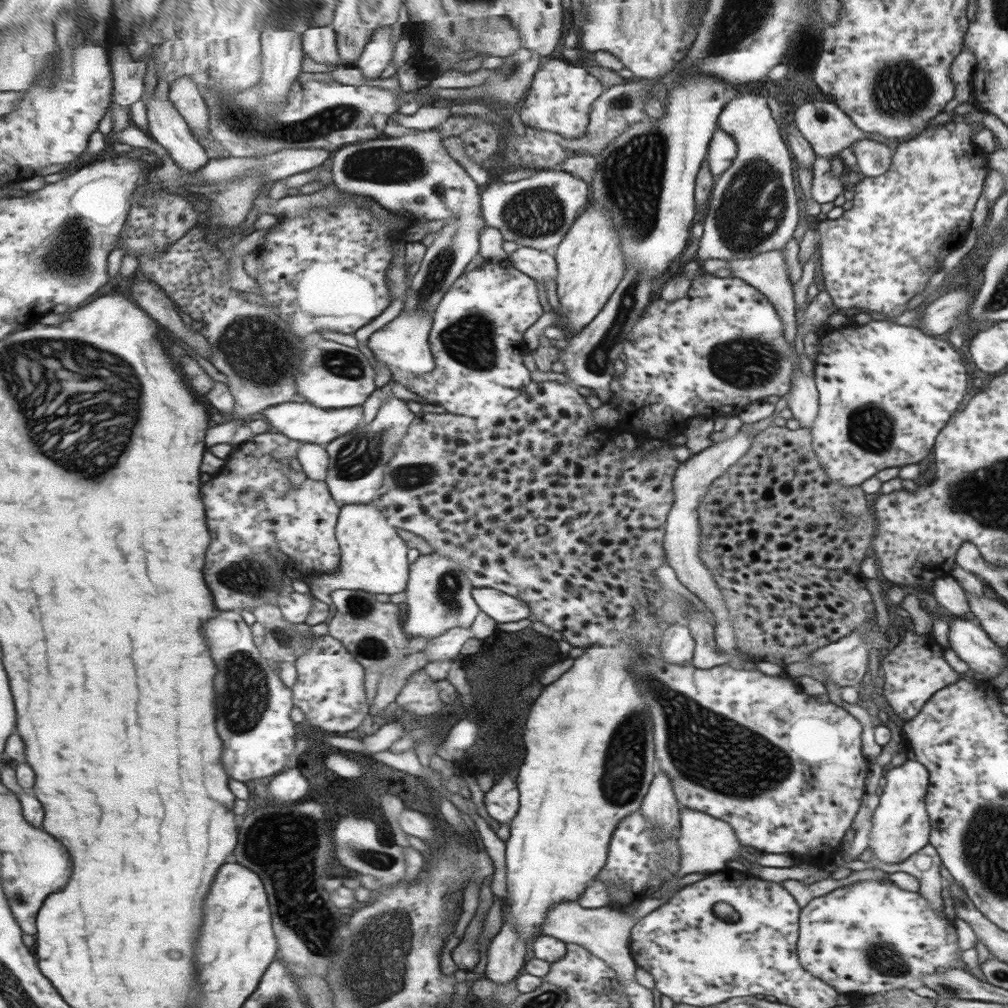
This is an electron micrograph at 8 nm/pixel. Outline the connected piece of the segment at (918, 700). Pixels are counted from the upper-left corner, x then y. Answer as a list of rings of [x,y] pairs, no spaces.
[[[914,630],[904,634],[896,647],[890,650],[890,654],[884,657],[882,666],[885,678],[883,694],[895,714],[906,721],[918,716],[934,692],[954,684],[960,678],[960,674],[954,672],[942,658],[942,648],[932,640],[931,634],[920,636]]]

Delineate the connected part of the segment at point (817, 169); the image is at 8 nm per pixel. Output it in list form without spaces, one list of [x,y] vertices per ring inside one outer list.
[[[816,155],[813,164],[813,183],[809,196],[820,204],[832,202],[844,192],[842,180],[839,176],[834,176],[830,168],[832,166],[829,159]]]

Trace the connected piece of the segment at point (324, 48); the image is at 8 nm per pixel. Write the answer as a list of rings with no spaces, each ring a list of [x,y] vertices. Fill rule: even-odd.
[[[333,26],[308,29],[304,34],[303,45],[308,56],[322,64],[335,65],[343,61],[337,32]]]

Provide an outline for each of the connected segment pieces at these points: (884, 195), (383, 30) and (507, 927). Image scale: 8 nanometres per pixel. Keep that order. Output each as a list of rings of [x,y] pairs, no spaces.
[[[952,120],[942,126],[925,128],[920,136],[898,146],[888,172],[876,177],[865,177],[856,185],[854,205],[837,220],[822,221],[820,233],[820,266],[824,275],[825,291],[833,300],[835,310],[852,316],[856,312],[882,312],[900,316],[907,311],[914,294],[922,292],[934,272],[942,266],[948,250],[956,248],[962,234],[968,232],[976,202],[980,198],[988,166],[980,150],[952,144]]]
[[[391,25],[378,27],[374,31],[360,55],[360,60],[354,64],[354,66],[360,67],[361,75],[365,80],[380,77],[392,60],[396,46],[392,39]]]
[[[506,921],[490,941],[487,956],[486,978],[498,985],[515,980],[525,965],[526,940],[510,921]]]

